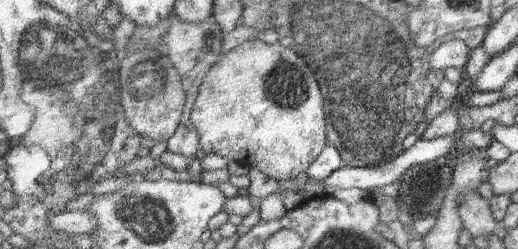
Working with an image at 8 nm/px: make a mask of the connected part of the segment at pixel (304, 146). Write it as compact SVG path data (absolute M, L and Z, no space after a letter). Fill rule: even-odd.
M255 38L229 50L210 69L199 87L191 119L199 133L199 148L206 155L219 154L244 167L257 167L269 178L288 180L300 172L306 173L330 144L325 104L326 97L316 75L298 52L281 42L269 44Z

